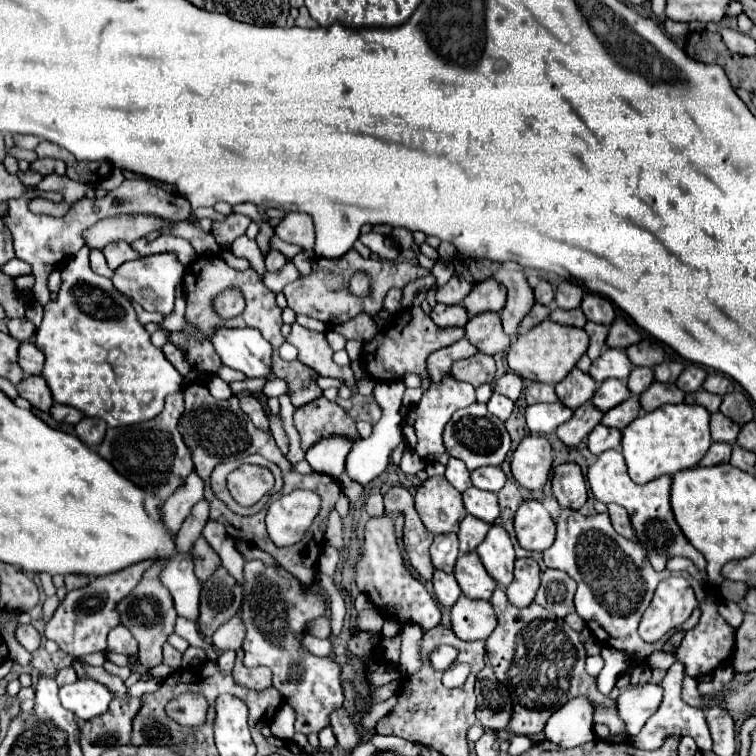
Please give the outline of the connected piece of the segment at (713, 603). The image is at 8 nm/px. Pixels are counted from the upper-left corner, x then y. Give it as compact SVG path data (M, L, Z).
M713 588L711 594L699 604L699 608L701 608L699 624L695 628L687 630L683 636L683 642L679 644L679 648L675 648L675 660L685 666L685 674L691 678L713 674L721 664L725 664L733 658L731 652L735 650L735 628L731 628L723 620L723 616L717 612L718 605L722 600L723 597L719 594L719 590Z

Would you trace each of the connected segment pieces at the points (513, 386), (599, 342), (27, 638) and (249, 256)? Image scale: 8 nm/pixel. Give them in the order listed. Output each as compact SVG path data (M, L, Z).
M511 370L505 372L501 378L495 380L495 392L505 394L505 396L509 396L509 398L513 398L513 400L519 398L521 388L523 388L523 380L521 380L517 374L513 374Z
M587 322L585 324L585 332L589 334L589 348L587 348L587 356L591 358L591 360L595 360L595 358L599 358L599 354L601 354L601 350L603 350L603 346L605 346L605 338L607 338L607 326L603 326L603 324L595 324L595 322Z
M19 624L19 628L15 630L15 636L17 636L17 640L21 642L21 646L27 652L35 652L39 648L39 644L41 644L41 636L39 636L39 632L31 624L27 624L27 626Z
M239 236L239 238L231 244L229 250L231 250L235 256L239 256L239 258L249 260L251 266L253 266L253 270L259 274L259 278L261 278L261 280L265 278L265 272L267 272L267 270L265 270L265 262L263 262L263 256L261 256L255 240L251 240L251 238L247 238L247 236Z

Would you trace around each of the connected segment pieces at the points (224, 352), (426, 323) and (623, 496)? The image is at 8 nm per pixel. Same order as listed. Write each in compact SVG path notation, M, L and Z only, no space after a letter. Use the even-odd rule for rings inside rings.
M217 328L211 342L221 362L233 370L243 372L247 378L267 376L271 372L271 344L253 328Z
M417 306L405 308L393 316L393 324L381 330L371 342L363 344L363 364L377 382L391 382L403 378L405 372L415 372L421 378L427 376L425 360L431 352L445 348L465 336L465 328L439 328Z
M607 450L607 452L599 454L599 458L593 466L589 466L587 480L591 484L591 492L597 500L601 500L605 504L615 502L629 512L629 518L631 518L631 524L635 530L635 540L647 550L647 554L659 554L665 558L683 556L683 558L689 558L699 570L705 570L703 554L691 546L691 542L685 538L679 524L675 522L671 502L669 502L671 476L661 476L649 484L639 486L629 478L623 454L619 450Z

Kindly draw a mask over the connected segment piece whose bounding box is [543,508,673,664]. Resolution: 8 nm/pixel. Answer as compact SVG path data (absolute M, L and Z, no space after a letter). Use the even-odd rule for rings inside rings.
M561 508L561 514L557 518L557 538L553 546L543 552L543 556L547 568L551 568L547 556L559 556L557 570L567 572L577 582L575 610L585 620L587 628L599 644L625 650L633 664L641 664L653 650L661 650L661 646L669 640L669 636L663 636L653 644L643 642L637 626L649 600L653 598L659 580L669 578L673 572L655 572L645 558L645 550L641 550L637 542L627 540L613 530L609 514L583 516L577 510ZM591 556L611 556L611 568L605 568L597 558Z

